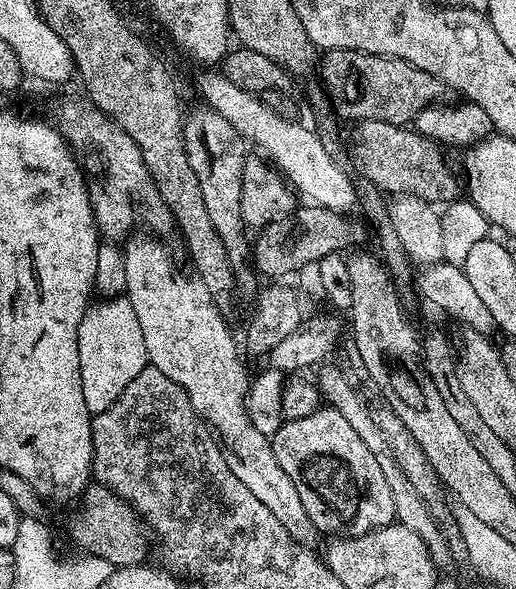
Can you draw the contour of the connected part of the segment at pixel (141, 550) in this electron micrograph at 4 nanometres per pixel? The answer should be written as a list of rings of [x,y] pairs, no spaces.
[[[90,483],[79,509],[71,516],[71,538],[79,550],[88,556],[105,558],[115,568],[134,568],[142,565],[147,547],[153,544],[149,529],[131,505],[113,494],[103,484]]]

